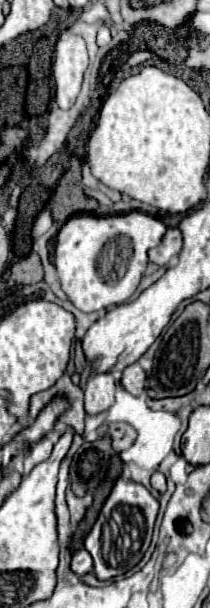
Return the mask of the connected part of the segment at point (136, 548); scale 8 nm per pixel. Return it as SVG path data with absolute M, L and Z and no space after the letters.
M118 478L110 496L106 498L96 524L84 540L84 548L94 560L94 576L102 582L130 572L144 556L152 540L152 528L158 514L158 500L132 480Z

